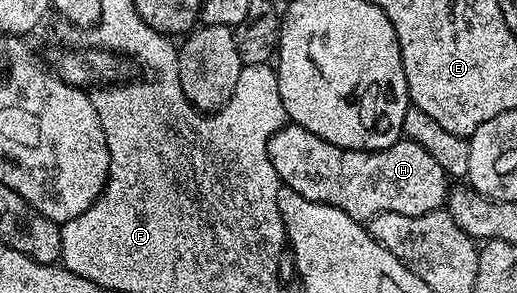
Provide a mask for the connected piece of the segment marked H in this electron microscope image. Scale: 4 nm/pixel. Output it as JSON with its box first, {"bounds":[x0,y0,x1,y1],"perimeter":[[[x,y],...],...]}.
{"bounds":[269,124,449,220],"perimeter":[[[294,124],[283,126],[271,140],[269,160],[273,160],[273,168],[277,172],[282,185],[293,188],[297,196],[305,196],[305,200],[313,200],[321,204],[329,204],[356,220],[366,220],[377,216],[377,212],[401,212],[401,216],[425,216],[429,212],[440,209],[447,201],[449,179],[447,174],[421,144],[413,144],[409,139],[400,137],[384,150],[350,150],[337,144],[329,144],[329,140],[321,140],[313,132]]]}

